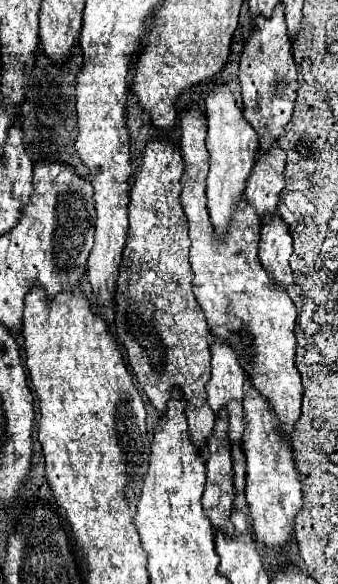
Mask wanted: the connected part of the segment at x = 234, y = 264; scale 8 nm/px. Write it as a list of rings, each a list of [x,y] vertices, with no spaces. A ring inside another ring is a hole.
[[[191,107],[181,115],[181,153],[183,153],[183,161],[185,161],[185,169],[181,175],[181,207],[187,215],[189,221],[189,239],[191,239],[191,253],[189,253],[189,261],[193,267],[193,293],[197,297],[199,307],[203,309],[205,317],[207,317],[207,325],[211,329],[211,333],[217,339],[227,341],[237,353],[239,353],[239,361],[241,367],[245,369],[247,377],[251,379],[253,387],[271,403],[271,407],[275,409],[285,437],[289,439],[295,427],[295,421],[301,415],[301,397],[303,397],[303,389],[301,389],[301,375],[295,367],[295,321],[297,321],[297,309],[293,305],[293,301],[289,299],[287,291],[283,287],[279,287],[269,273],[263,269],[259,257],[257,257],[257,243],[259,243],[259,231],[261,231],[261,217],[257,215],[255,207],[251,207],[251,203],[247,203],[247,199],[239,199],[239,207],[235,207],[235,223],[231,223],[231,231],[227,231],[227,239],[223,239],[223,243],[219,243],[219,239],[215,239],[215,231],[211,231],[211,219],[209,219],[209,211],[207,211],[207,197],[205,197],[205,179],[209,173],[209,159],[207,159],[207,147],[205,147],[205,139],[207,139],[207,119],[205,113],[199,107]]]

